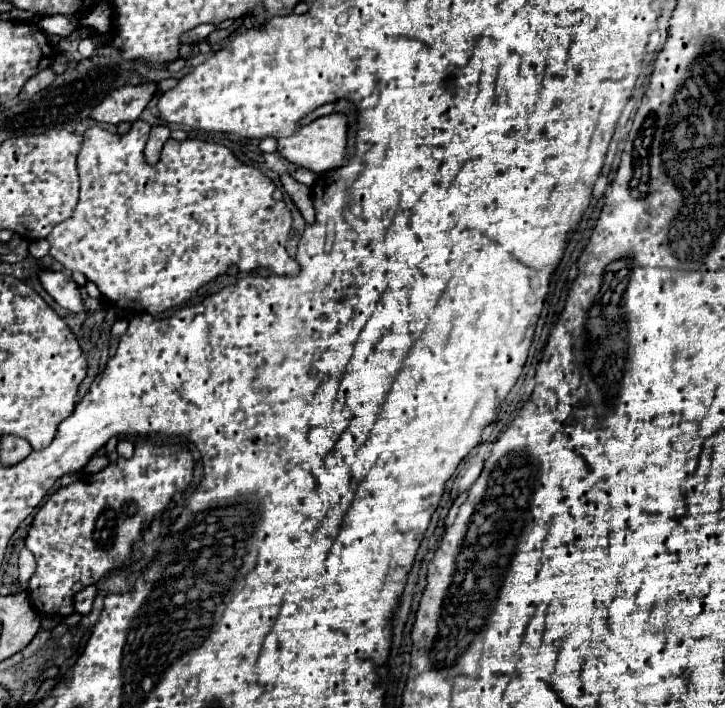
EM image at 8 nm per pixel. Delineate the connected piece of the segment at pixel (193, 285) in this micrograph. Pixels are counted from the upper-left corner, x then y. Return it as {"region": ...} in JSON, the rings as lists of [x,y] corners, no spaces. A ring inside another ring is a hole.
{"region":[[[136,120],[132,124],[132,128],[122,136],[112,134],[108,130],[102,130],[100,126],[92,126],[84,132],[84,144],[82,144],[82,150],[78,154],[80,202],[78,202],[74,214],[68,220],[60,222],[47,237],[51,256],[60,260],[60,264],[66,269],[72,270],[72,272],[82,272],[88,281],[97,285],[101,295],[115,306],[121,309],[134,310],[138,313],[148,312],[152,316],[184,304],[200,286],[204,286],[206,282],[224,274],[228,270],[228,266],[232,266],[232,264],[238,266],[240,272],[254,272],[258,268],[270,268],[274,274],[280,274],[280,276],[296,276],[298,274],[298,262],[292,260],[288,256],[286,248],[284,248],[284,244],[288,240],[288,234],[290,234],[290,226],[292,226],[292,214],[290,214],[284,200],[272,198],[276,186],[266,174],[262,174],[254,166],[242,164],[226,146],[216,144],[216,142],[202,142],[202,140],[184,140],[184,142],[168,140],[162,148],[160,160],[154,166],[150,166],[144,160],[144,146],[146,146],[146,140],[148,140],[148,130],[150,130],[148,122]]]}

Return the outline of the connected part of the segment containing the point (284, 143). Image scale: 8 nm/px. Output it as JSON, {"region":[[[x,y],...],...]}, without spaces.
{"region":[[[328,114],[328,116],[314,120],[312,124],[304,126],[304,128],[296,130],[288,138],[278,138],[278,152],[288,162],[308,168],[316,174],[324,174],[328,170],[338,168],[344,162],[344,154],[346,154],[346,116]]]}

